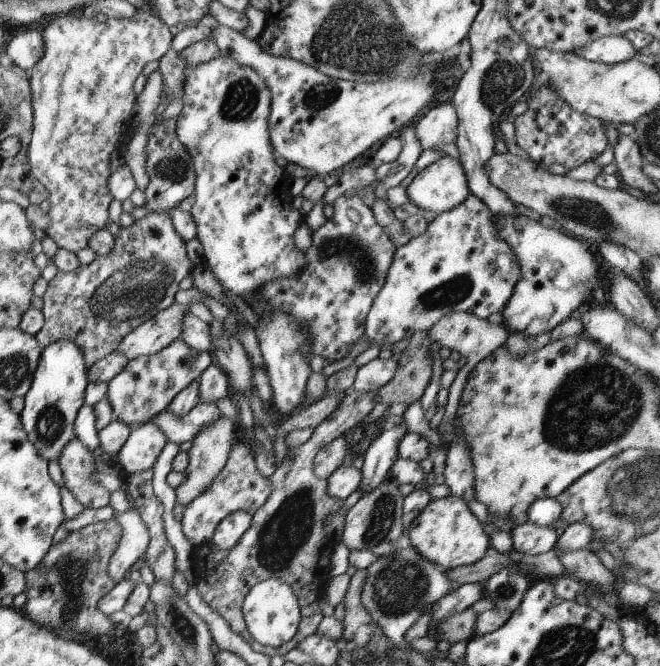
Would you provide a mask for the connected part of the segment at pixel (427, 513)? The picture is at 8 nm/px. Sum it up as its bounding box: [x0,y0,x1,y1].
[407,495,491,571]

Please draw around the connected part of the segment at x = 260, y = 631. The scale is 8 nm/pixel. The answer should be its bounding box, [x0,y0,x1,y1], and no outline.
[241,577,300,648]

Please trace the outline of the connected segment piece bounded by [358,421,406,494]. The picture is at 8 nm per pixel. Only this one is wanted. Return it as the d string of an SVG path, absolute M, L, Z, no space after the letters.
M401 421L391 428L383 428L379 436L371 440L363 453L365 457L359 470L361 480L358 489L361 494L369 494L385 481L387 472L398 457L396 454L398 442L405 433L405 423Z

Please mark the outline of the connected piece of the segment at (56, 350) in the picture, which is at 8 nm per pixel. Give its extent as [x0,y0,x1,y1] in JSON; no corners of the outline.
[18,340,87,463]

